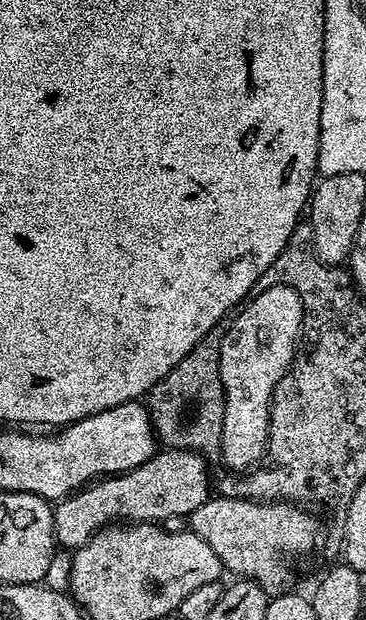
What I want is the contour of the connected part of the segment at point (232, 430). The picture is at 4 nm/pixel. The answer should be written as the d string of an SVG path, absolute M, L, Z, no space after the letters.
M277 284L276 286L268 287L257 291L251 300L233 317L234 322L230 328L223 331L220 350L220 376L221 386L225 392L224 414L222 415L222 430L221 430L221 461L232 470L249 471L255 467L265 455L266 446L269 443L270 434L270 403L274 397L275 386L281 382L284 374L290 369L293 364L294 357L298 349L298 341L302 329L303 306L300 302L299 295L296 294L294 288L287 286L287 284Z

